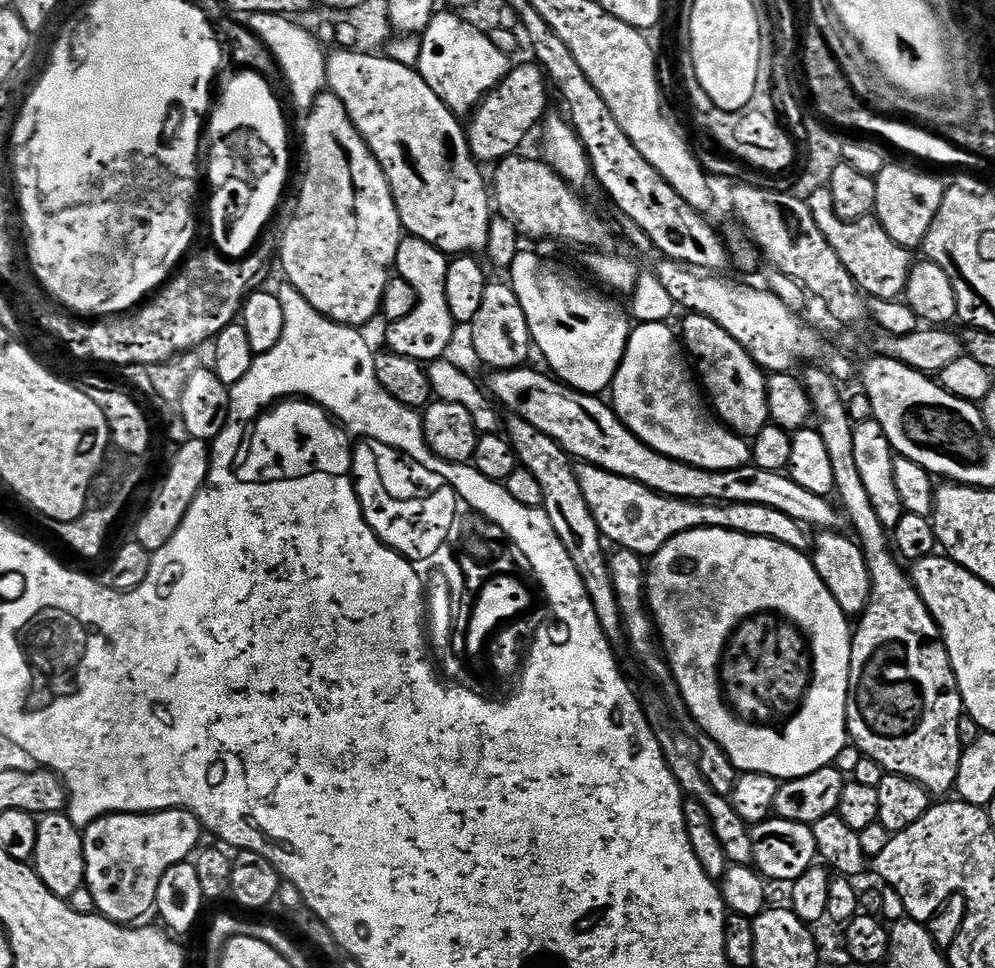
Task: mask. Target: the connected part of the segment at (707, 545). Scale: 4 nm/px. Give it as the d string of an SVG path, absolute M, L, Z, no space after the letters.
M701 530L699 532L687 532L686 534L678 534L674 538L670 538L670 542L666 542L666 546L662 546L662 550L658 550L655 556L651 557L650 563L646 568L646 603L649 613L654 621L654 627L658 633L659 643L664 643L662 649L663 655L666 657L670 669L671 679L676 680L676 688L680 691L680 696L684 699L684 704L688 707L690 715L696 719L696 724L702 731L708 735L707 739L721 748L730 758L730 762L741 773L745 772L761 772L762 774L770 774L775 776L777 780L783 782L793 780L794 778L802 778L806 774L814 774L814 770L822 770L823 768L835 765L839 751L849 743L848 734L848 683L850 682L850 658L852 657L852 633L849 617L844 615L842 606L838 606L838 602L834 598L834 594L830 594L830 590L826 586L826 582L822 582L822 578L818 574L816 565L811 555L794 550L790 546L782 546L782 542L774 542L770 538L754 538L746 534L738 534L737 532L726 532L723 530Z

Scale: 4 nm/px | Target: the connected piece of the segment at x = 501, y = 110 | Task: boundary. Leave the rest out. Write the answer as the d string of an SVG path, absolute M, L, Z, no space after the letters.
M517 63L509 75L484 96L467 121L468 149L477 161L492 166L510 155L519 153L520 143L531 134L536 123L539 125L545 119L549 111L548 92L550 93L550 84L539 64Z

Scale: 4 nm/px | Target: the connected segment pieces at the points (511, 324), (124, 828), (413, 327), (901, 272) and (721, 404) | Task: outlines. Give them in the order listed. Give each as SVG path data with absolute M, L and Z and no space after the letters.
M496 282L489 283L488 289L486 290L486 294L482 298L482 308L478 310L478 314L474 314L474 318L472 319L470 325L470 331L472 331L472 348L477 356L477 358L486 366L488 366L490 370L505 370L507 368L518 368L523 367L529 360L528 358L528 348L530 352L530 345L532 344L532 335L530 334L530 330L528 329L528 323L526 322L526 314L522 310L522 306L520 305L520 299L516 297L514 294L514 290L512 289L511 283L504 282L504 284L496 284Z
M171 808L165 812L113 812L88 824L83 829L86 858L84 882L86 892L92 895L92 900L96 903L95 911L106 919L125 926L135 925L139 916L151 913L158 898L158 882L162 882L162 877L166 875L166 870L170 870L170 866L185 863L199 849L201 831L200 819L183 808Z
M405 235L398 248L394 272L413 287L416 305L406 318L391 321L387 325L388 333L384 340L387 351L405 356L411 360L431 362L441 359L452 344L452 335L458 331L456 319L450 314L450 305L446 302L446 274L449 257L440 252L430 242L417 236Z
M828 188L814 190L814 194L810 194L807 201L810 214L814 214L814 222L818 222L818 230L822 230L826 242L834 246L834 254L838 254L842 266L850 270L850 278L854 278L861 293L873 300L900 300L912 273L913 253L898 246L898 242L894 242L894 238L886 234L875 215L858 218L854 222L838 218L834 210L834 198L830 198Z
M696 310L684 320L684 336L682 332L682 344L686 349L687 355L690 357L694 368L700 371L699 383L704 383L703 391L708 391L707 399L712 399L711 407L714 409L715 415L727 427L731 428L738 436L745 438L755 438L767 424L770 423L770 413L768 411L768 381L766 372L756 365L756 360L719 324L716 320L711 320L711 315L705 314L703 311Z

